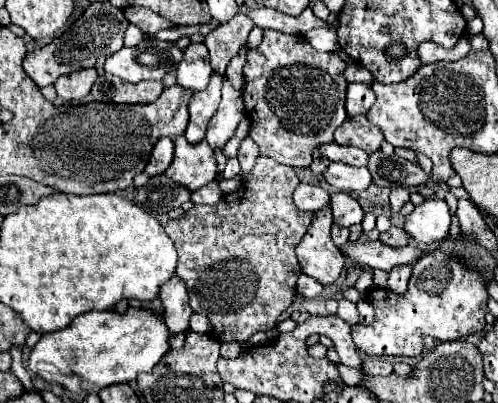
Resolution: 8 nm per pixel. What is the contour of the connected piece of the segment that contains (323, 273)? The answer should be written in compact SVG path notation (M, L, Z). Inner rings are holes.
M331 206L313 212L313 222L295 248L301 272L313 276L321 284L335 282L345 266L341 250L331 242L331 224Z

